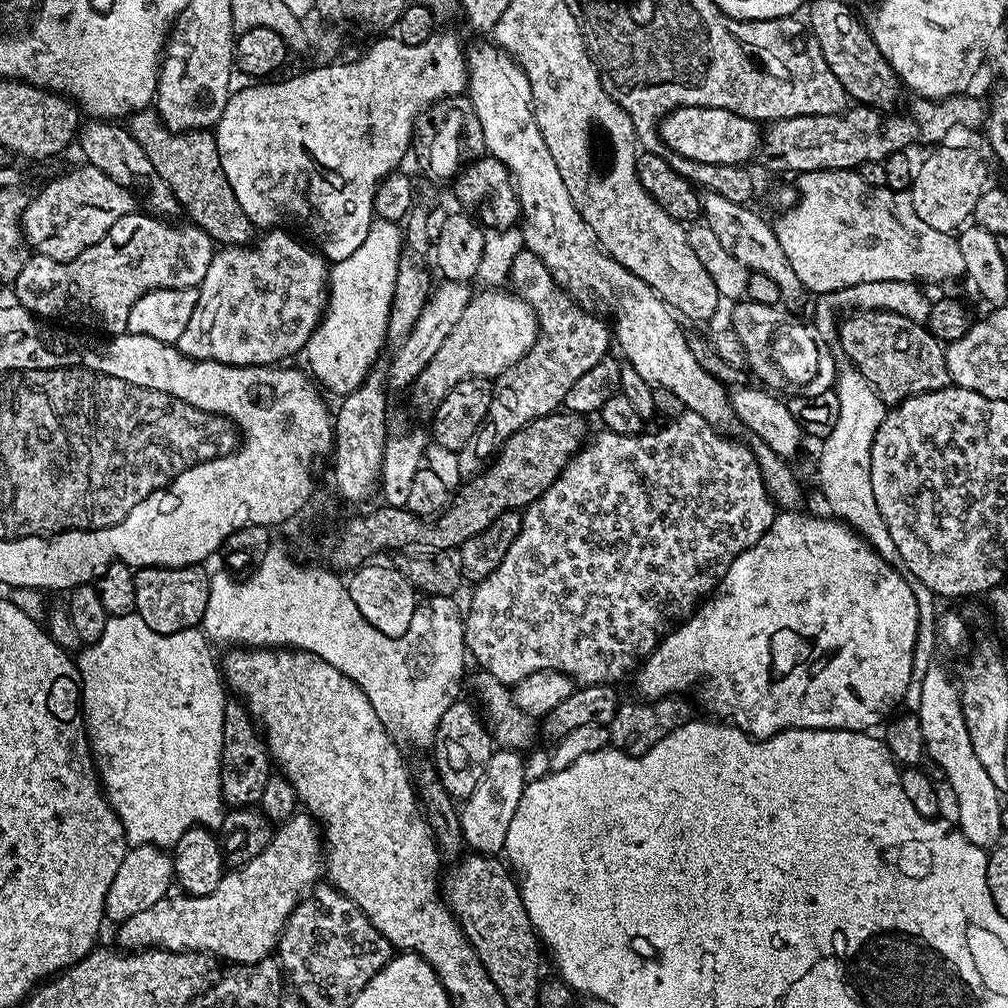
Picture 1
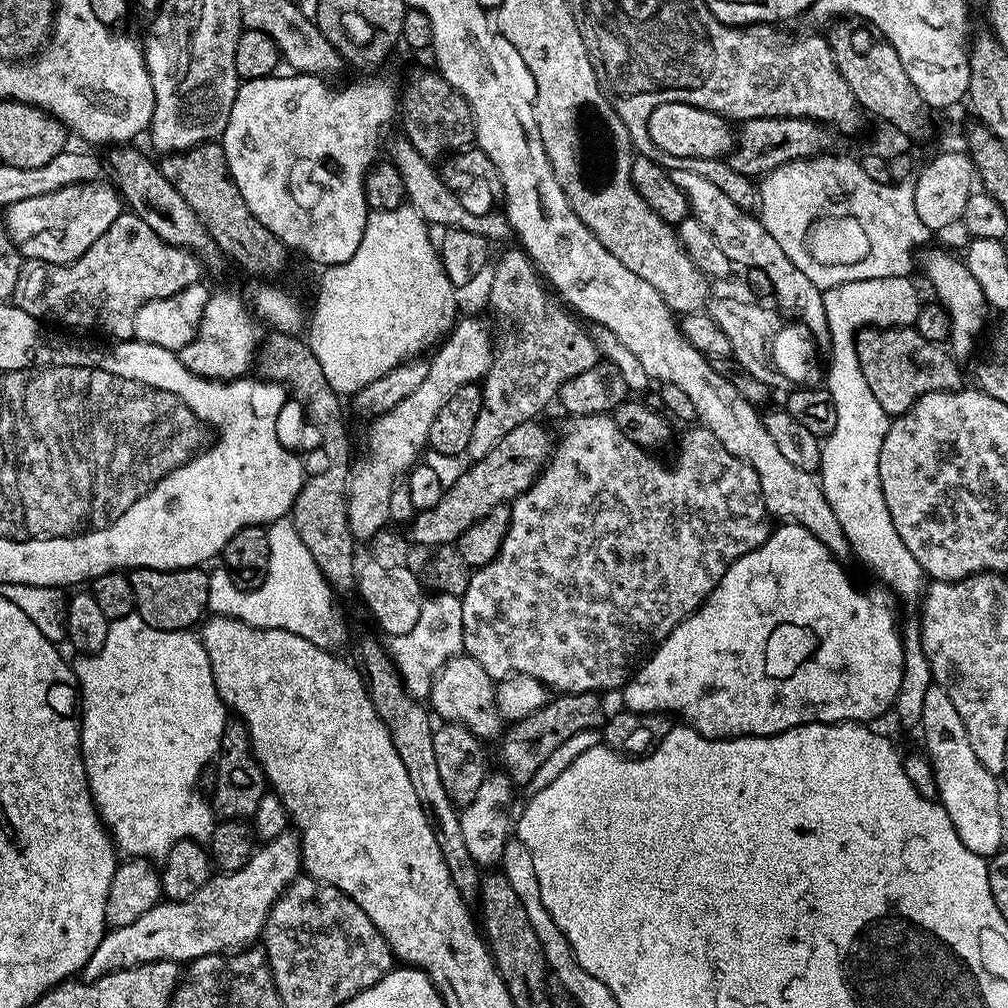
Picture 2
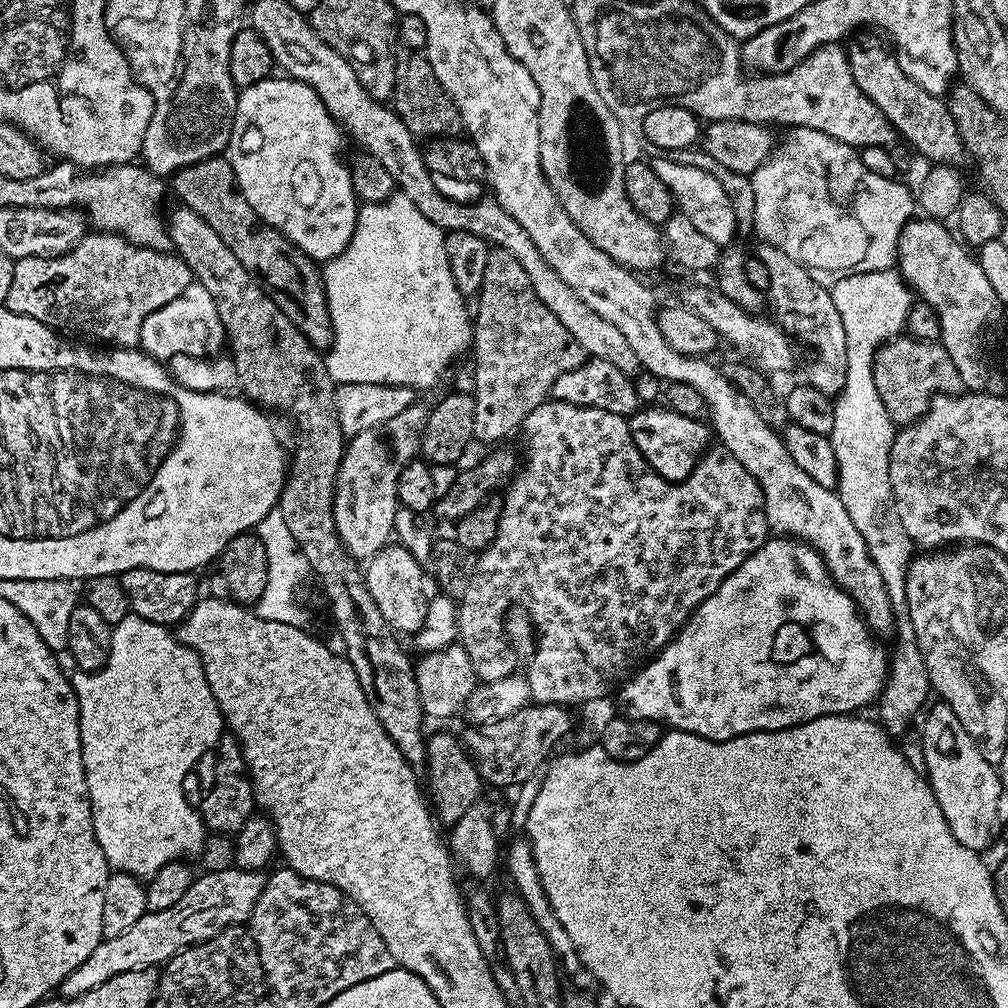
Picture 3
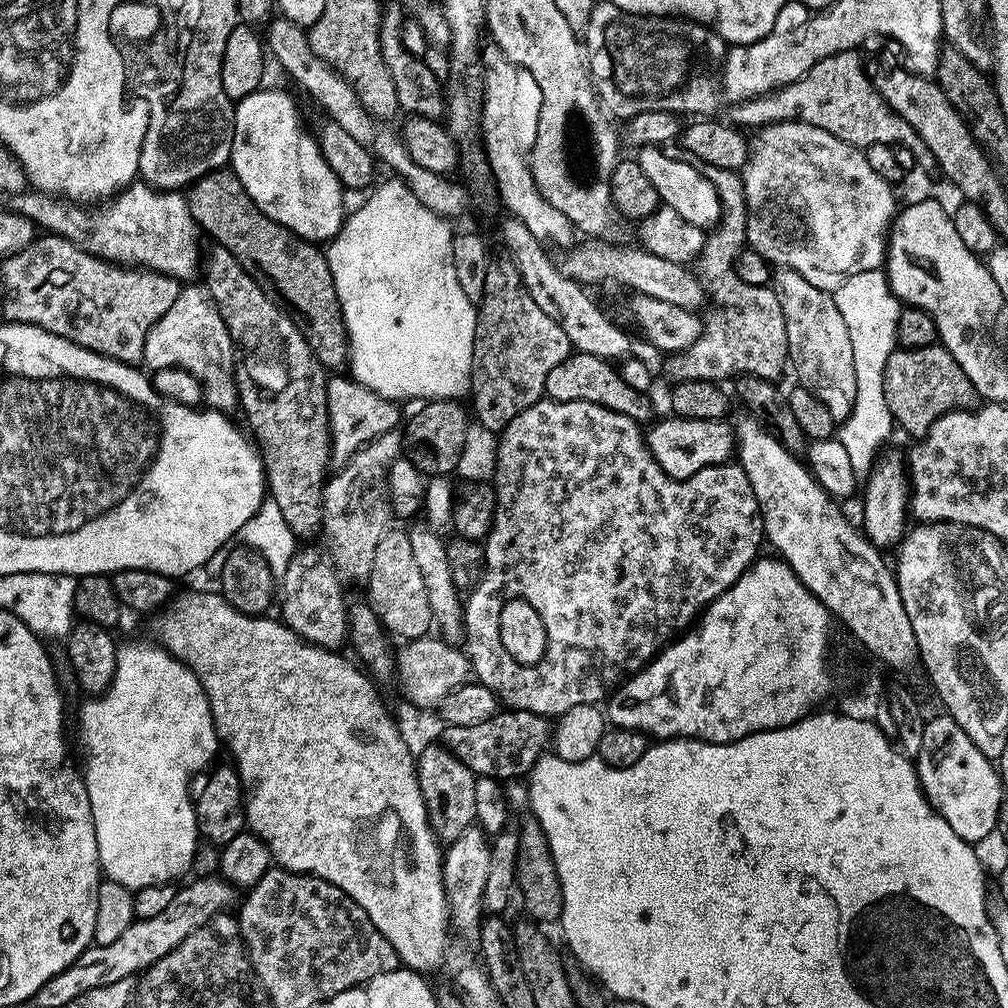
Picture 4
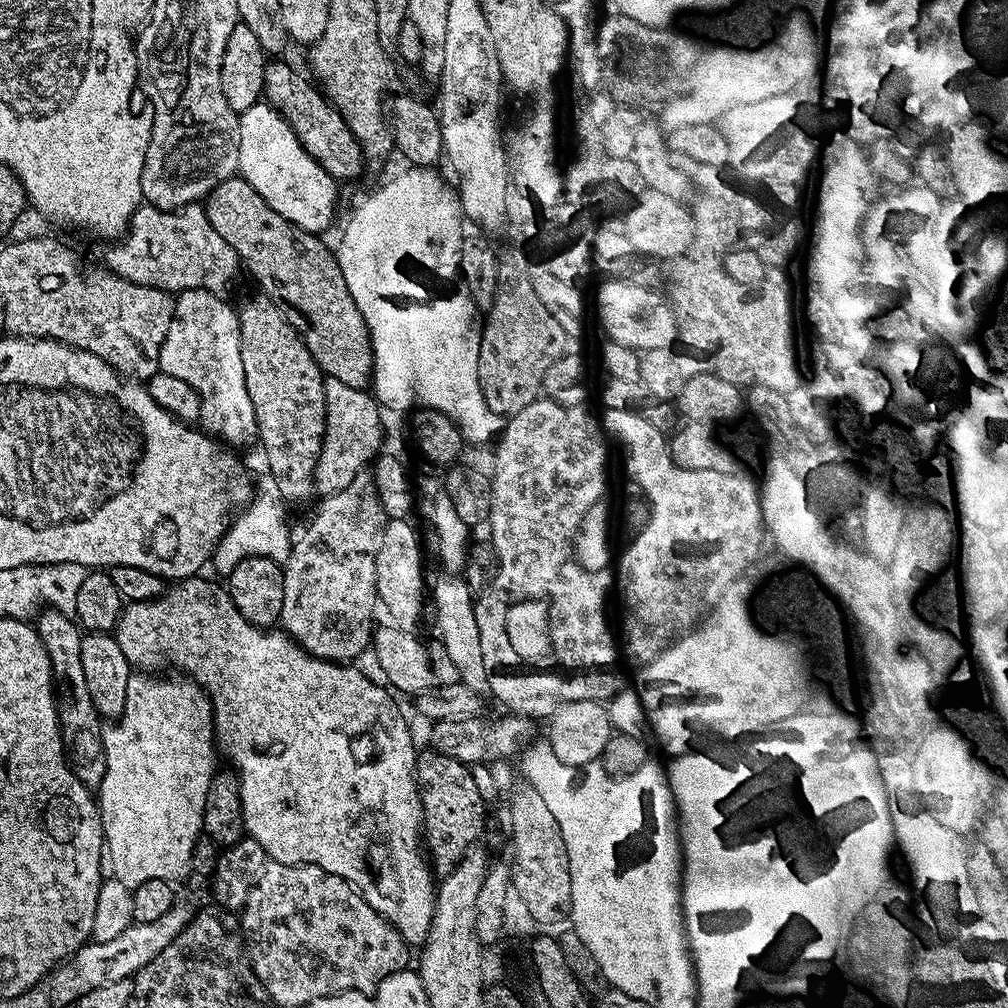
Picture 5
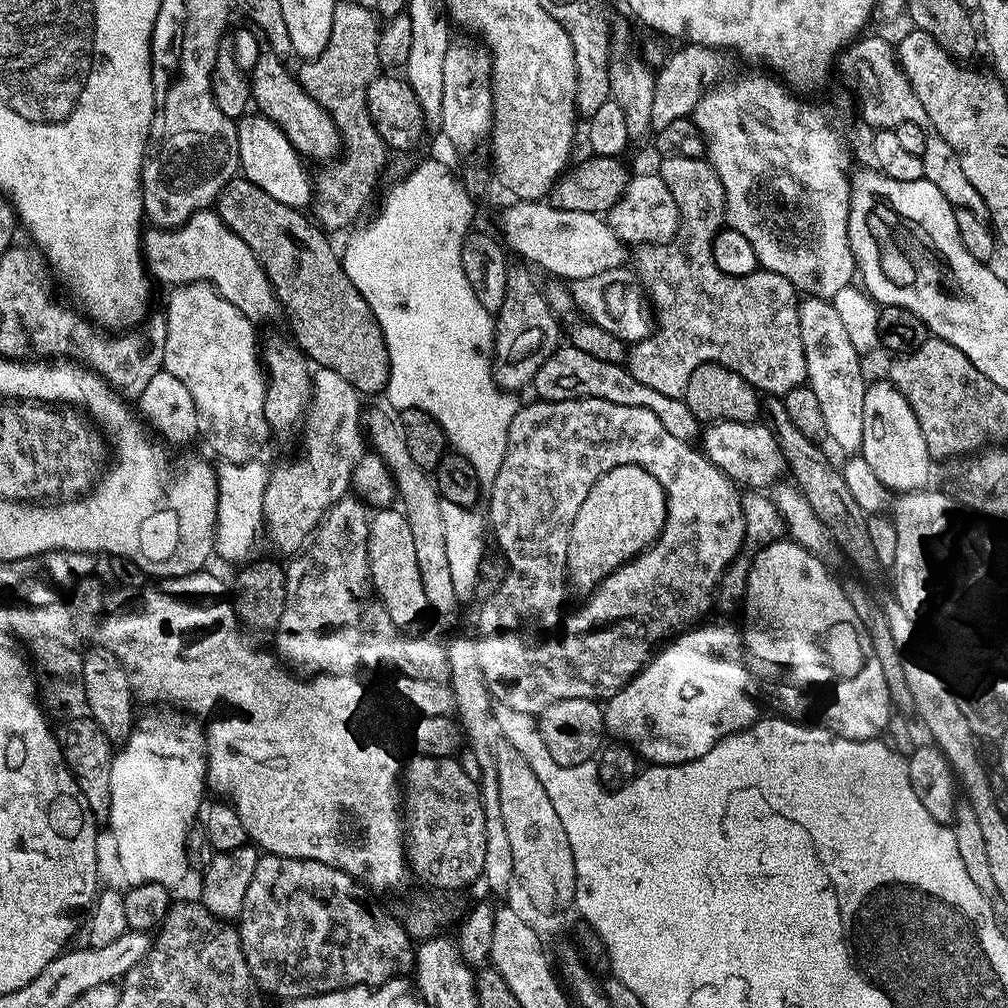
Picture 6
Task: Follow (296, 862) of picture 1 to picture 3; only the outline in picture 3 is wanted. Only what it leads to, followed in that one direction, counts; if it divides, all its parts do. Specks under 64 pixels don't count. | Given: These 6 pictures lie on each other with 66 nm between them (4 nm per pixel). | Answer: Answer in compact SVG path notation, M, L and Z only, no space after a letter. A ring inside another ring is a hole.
M235 866L220 868L205 876L197 875L190 890L182 894L182 902L174 902L170 910L147 911L142 918L138 918L138 922L134 922L134 926L130 926L130 930L118 934L118 938L101 940L94 954L90 954L90 958L86 958L78 970L71 972L60 983L59 995L64 998L81 996L102 986L102 982L110 982L110 978L118 978L118 974L163 966L182 949L206 942L224 928L243 925L252 916L258 896L264 889L265 879L263 871L247 872Z

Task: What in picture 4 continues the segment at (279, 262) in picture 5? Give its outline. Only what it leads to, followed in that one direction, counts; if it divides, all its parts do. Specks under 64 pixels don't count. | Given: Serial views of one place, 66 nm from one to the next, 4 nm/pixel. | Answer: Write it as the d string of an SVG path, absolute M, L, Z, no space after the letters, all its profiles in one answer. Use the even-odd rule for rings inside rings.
M231 170L207 172L190 185L186 197L197 225L204 227L219 247L230 250L234 259L259 280L260 287L299 326L316 351L316 359L325 366L344 364L349 355L348 335L325 253L316 249L319 247L313 241L296 236L289 228L262 214Z

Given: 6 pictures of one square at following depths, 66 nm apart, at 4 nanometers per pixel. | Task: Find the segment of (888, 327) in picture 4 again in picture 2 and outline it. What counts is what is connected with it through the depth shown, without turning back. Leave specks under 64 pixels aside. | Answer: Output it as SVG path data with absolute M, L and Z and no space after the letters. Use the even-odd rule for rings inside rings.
M911 275L862 278L858 282L823 289L832 352L832 366L826 370L826 387L834 398L834 410L838 410L838 426L834 426L829 436L823 437L818 479L854 556L856 552L857 558L882 583L888 584L887 591L896 592L897 598L906 607L912 608L912 612L905 614L904 620L902 616L900 637L904 643L904 669L894 713L906 727L915 729L922 718L922 706L926 706L926 690L934 686L930 662L926 662L926 650L922 648L920 613L916 611L924 598L926 577L912 549L902 542L898 530L894 530L894 522L882 494L882 482L878 478L878 454L888 432L890 417L886 410L882 410L878 398L874 398L867 385L856 349L857 333L863 328L907 328L915 325L922 297L912 279Z

